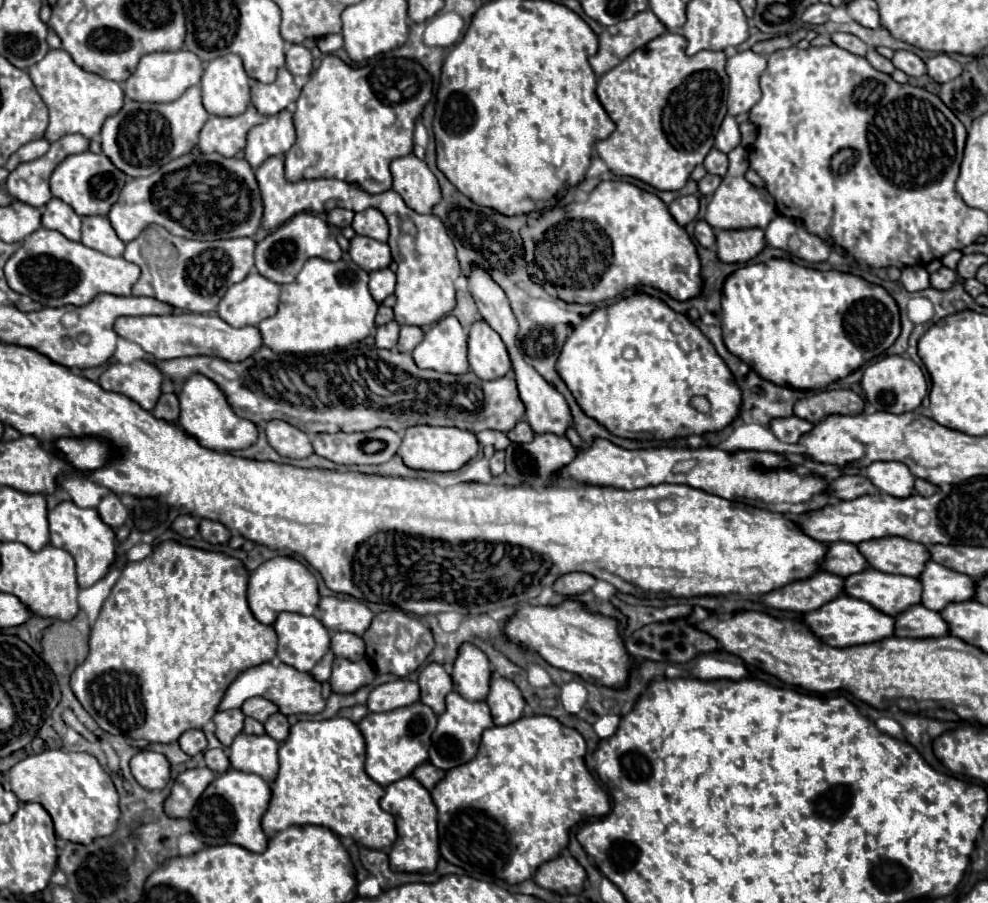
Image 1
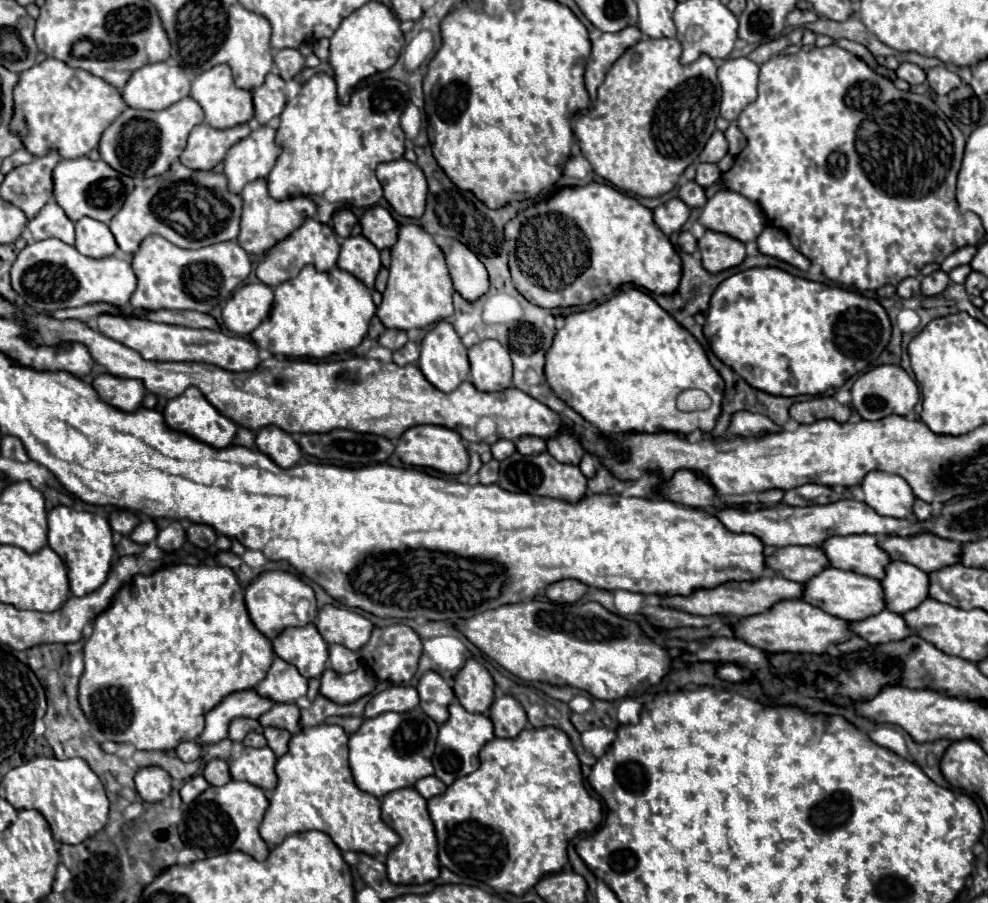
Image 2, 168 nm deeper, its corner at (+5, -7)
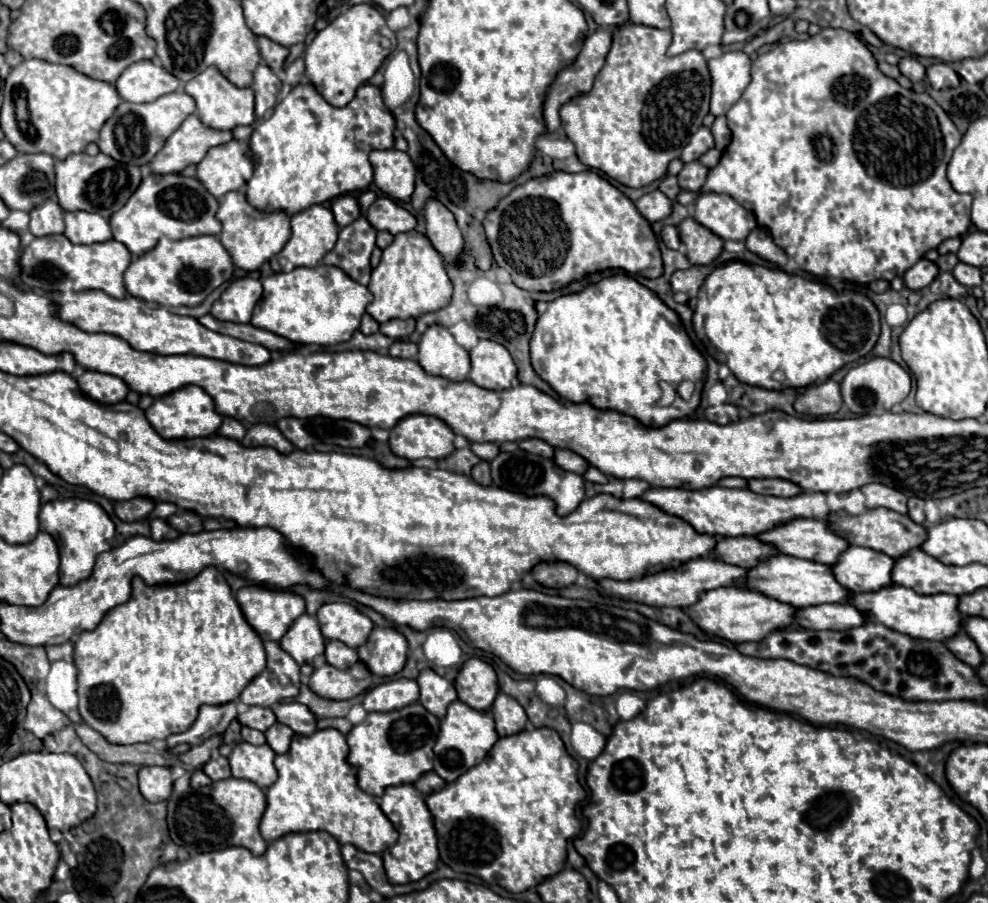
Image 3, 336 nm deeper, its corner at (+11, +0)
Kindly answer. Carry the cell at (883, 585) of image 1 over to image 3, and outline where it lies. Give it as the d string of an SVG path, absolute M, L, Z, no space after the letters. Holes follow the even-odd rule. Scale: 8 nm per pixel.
M776 555L770 561L764 561L754 569L750 569L746 587L752 591L760 591L772 599L790 603L798 609L822 605L822 603L848 603L852 597L852 593L836 581L832 567L816 561L808 561L808 559L788 557L788 555Z

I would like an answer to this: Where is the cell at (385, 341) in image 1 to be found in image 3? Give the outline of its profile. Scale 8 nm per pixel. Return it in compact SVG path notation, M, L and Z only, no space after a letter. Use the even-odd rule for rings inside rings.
M392 319L392 321L386 321L380 325L380 333L386 335L386 337L392 337L392 339L404 339L408 337L416 327L416 321L414 319Z

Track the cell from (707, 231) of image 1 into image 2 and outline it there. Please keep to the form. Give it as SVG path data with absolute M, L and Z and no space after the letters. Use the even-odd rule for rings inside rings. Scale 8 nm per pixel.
M680 232L680 236L678 236L678 246L680 246L682 252L686 252L686 254L694 254L694 252L698 250L696 238L694 238L690 232Z

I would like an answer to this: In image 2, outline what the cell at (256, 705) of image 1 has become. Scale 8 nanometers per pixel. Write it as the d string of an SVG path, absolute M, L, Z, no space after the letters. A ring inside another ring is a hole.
M274 704L266 714L262 714L258 720L262 726L274 726L274 728L284 728L290 734L298 734L302 726L298 724L300 710L296 704Z

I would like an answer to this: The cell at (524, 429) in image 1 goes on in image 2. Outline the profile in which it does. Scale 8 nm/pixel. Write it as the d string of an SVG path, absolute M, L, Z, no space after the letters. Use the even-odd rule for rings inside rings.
M524 436L516 442L518 452L522 452L524 456L534 456L538 452L546 452L546 440L536 438L536 436Z

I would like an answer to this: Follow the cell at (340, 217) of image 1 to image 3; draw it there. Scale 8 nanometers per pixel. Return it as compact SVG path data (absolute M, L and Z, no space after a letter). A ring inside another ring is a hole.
M342 195L342 197L334 199L332 213L334 213L334 219L340 227L350 225L352 221L356 221L356 217L360 217L360 207L358 207L356 197L354 195Z

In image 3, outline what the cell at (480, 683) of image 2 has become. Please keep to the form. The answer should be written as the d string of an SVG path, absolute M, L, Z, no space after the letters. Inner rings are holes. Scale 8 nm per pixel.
M470 657L464 661L454 687L458 699L478 711L488 711L498 693L494 669L478 657Z

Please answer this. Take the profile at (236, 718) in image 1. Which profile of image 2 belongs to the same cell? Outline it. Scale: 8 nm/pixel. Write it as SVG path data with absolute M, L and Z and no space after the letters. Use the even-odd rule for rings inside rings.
M236 718L230 722L230 740L244 740L248 732L262 734L264 728L262 724L258 724L258 720L252 720L252 718Z

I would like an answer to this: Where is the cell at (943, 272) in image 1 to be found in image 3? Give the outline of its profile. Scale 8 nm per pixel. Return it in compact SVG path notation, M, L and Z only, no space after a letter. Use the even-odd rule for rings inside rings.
M920 259L912 269L908 269L908 271L904 273L902 279L904 279L904 283L906 283L908 289L918 291L918 289L922 289L922 287L928 287L928 285L936 279L938 273L940 273L940 271L938 271L938 267L936 267L932 261Z

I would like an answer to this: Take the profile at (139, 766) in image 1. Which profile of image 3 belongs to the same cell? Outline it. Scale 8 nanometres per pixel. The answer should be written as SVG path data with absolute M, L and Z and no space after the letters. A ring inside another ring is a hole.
M142 767L138 771L138 785L140 785L140 793L150 803L158 803L170 797L172 775L166 767Z

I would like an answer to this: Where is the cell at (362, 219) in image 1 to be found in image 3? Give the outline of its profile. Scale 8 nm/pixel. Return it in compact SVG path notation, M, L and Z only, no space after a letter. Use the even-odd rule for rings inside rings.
M380 197L374 205L370 205L366 219L376 231L388 231L392 235L412 231L416 227L416 219L388 197Z

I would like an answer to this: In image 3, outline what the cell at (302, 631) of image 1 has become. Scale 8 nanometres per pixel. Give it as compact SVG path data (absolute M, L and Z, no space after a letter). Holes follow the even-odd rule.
M304 613L300 615L288 629L288 633L280 639L280 647L294 657L298 665L312 663L316 655L324 653L324 637L320 633L320 625L316 625L316 617Z

